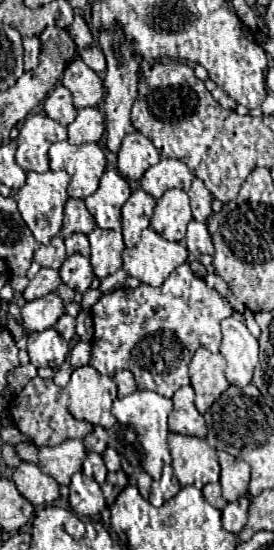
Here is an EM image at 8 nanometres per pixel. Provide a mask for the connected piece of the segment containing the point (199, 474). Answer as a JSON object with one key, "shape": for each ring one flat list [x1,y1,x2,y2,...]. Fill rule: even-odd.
{"shape":[[170,432,168,446,172,452,174,476,182,486,202,488,208,482,218,482,218,456,216,450,204,438]]}

